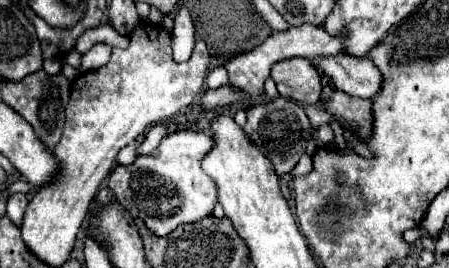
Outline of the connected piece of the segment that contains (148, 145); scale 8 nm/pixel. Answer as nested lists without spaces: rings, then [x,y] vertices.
[[[173,122],[171,124],[155,124],[155,126],[151,126],[149,132],[147,132],[147,138],[143,140],[143,144],[139,148],[139,154],[151,154],[159,146],[161,138],[165,138],[167,134],[171,134],[175,130],[179,130],[179,126],[173,124]]]

